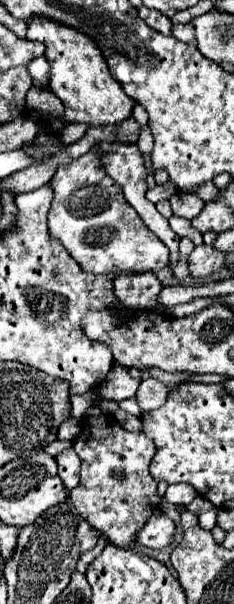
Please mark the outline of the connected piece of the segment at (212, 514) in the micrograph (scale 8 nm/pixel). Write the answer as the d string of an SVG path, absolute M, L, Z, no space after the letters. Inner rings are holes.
M212 507L212 509L208 509L208 511L202 511L202 513L198 515L200 527L202 527L202 529L212 529L212 527L216 525L216 513L218 513L216 507Z

